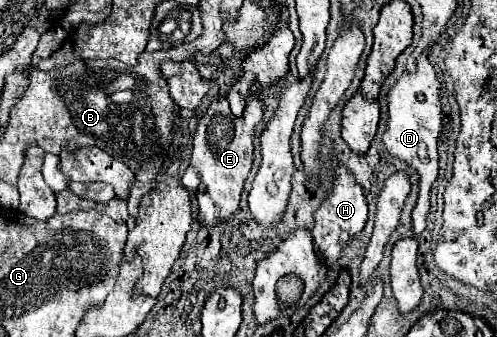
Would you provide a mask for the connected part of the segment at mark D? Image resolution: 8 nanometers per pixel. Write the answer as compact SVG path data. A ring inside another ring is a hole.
M422 53L416 59L416 73L404 71L402 77L388 93L388 129L384 133L384 145L388 147L390 155L406 161L414 167L420 175L420 193L418 203L412 211L412 231L420 235L426 227L426 215L430 209L430 185L438 175L438 137L442 125L442 109L440 109L440 81L436 77L434 67Z

